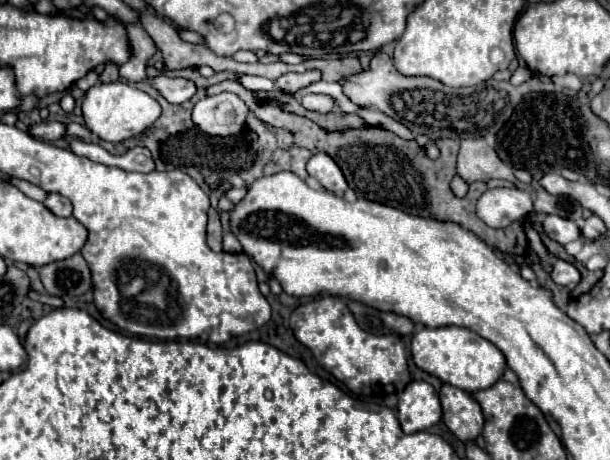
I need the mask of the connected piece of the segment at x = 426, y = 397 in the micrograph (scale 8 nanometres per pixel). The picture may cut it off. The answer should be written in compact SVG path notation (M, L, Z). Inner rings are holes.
M411 381L399 395L397 417L405 433L417 433L433 427L441 419L441 403L433 385Z

